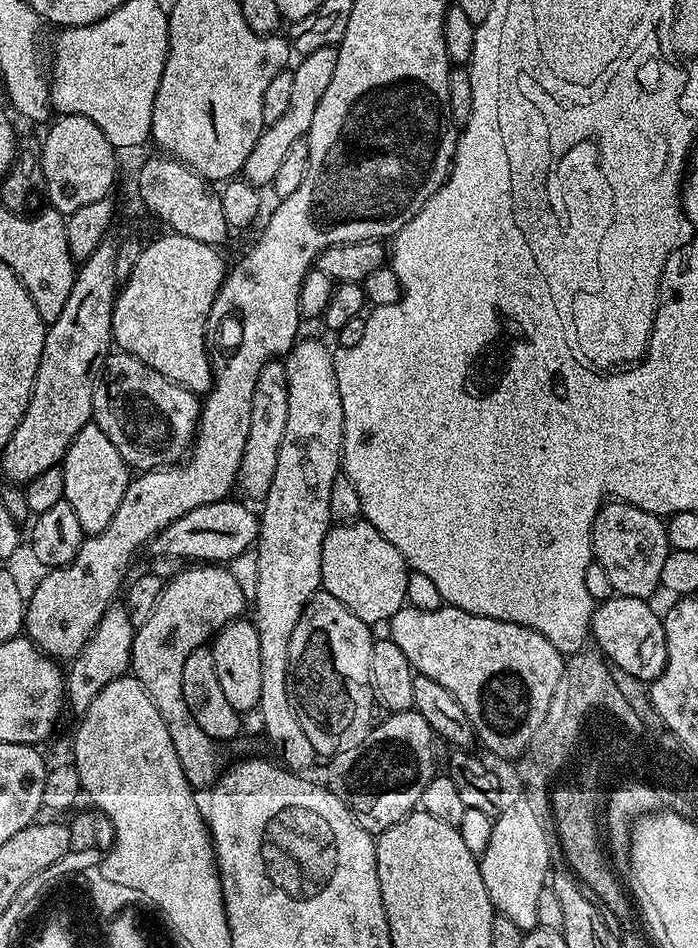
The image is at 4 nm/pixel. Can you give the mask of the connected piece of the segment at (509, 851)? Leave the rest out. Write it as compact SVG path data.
M524 798L517 804L509 803L492 822L492 833L486 837L488 844L479 853L482 882L490 894L493 909L510 918L514 926L529 932L538 925L538 894L549 883L549 860L545 831Z

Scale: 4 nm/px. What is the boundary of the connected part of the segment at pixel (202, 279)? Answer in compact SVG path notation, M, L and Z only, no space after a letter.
M167 235L141 247L134 270L130 270L128 279L117 291L112 311L112 339L119 351L129 352L172 383L181 384L197 394L206 394L212 389L212 362L208 359L206 347L208 315L214 306L214 298L224 284L226 264L224 268L224 260L213 245L198 242L198 238Z

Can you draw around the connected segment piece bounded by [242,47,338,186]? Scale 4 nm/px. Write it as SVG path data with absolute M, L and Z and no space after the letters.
M331 47L314 50L314 54L303 57L299 61L300 65L295 65L290 108L286 110L286 114L282 114L282 118L278 118L278 122L265 127L258 142L254 142L254 150L250 150L250 156L244 163L242 176L249 184L271 185L274 174L278 174L279 166L285 154L290 150L290 142L298 142L307 137L310 122L314 122L314 110L318 110L318 102L322 98L322 94L326 94L326 86L330 86L330 78L334 78L334 66L337 62L336 48Z

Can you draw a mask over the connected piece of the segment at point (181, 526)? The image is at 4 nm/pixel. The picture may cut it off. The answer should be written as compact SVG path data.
M234 498L198 506L176 519L148 543L156 556L188 558L190 562L226 564L251 549L259 536L259 515Z

